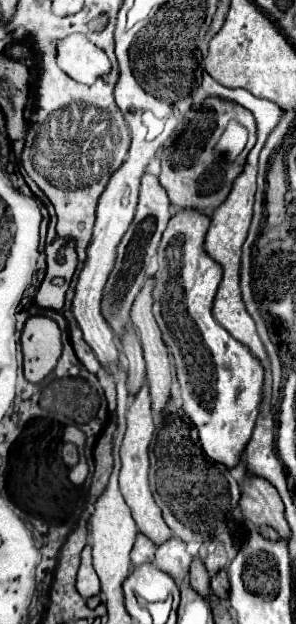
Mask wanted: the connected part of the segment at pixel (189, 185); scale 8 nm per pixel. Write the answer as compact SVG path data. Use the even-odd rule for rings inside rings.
M207 98L203 102L203 108L191 116L189 124L173 140L173 144L163 150L159 184L169 194L169 200L173 206L179 206L183 210L191 208L191 210L199 210L203 214L211 214L231 192L233 180L243 172L245 158L253 146L255 146L253 114L249 110L243 110L241 106L231 106L231 102L223 102L219 98ZM229 120L243 122L243 126L247 126L249 134L251 134L251 138L247 142L247 150L243 150L243 154L239 156L239 162L235 162L235 166L227 166L227 162L219 162L219 158L213 156L213 146L219 140L219 136L223 134Z

